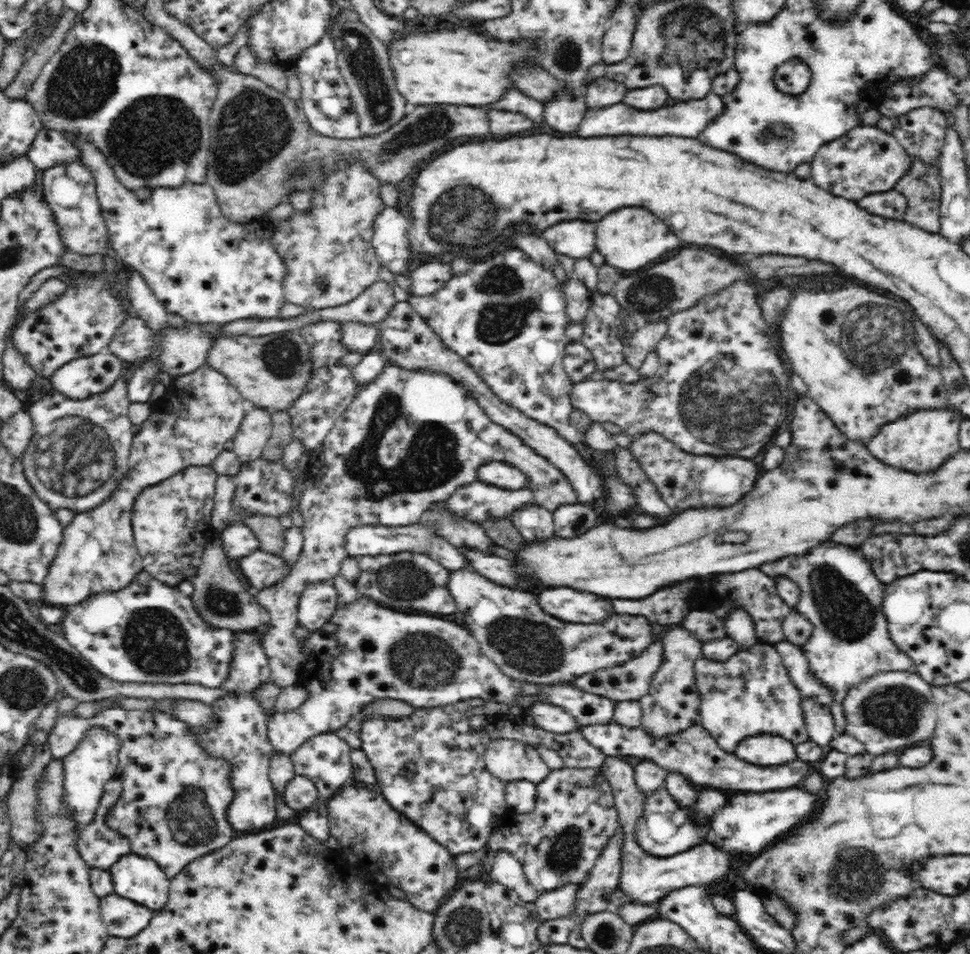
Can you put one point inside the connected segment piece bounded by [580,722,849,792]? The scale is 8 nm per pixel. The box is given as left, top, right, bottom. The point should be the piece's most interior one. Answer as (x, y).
(693, 752)

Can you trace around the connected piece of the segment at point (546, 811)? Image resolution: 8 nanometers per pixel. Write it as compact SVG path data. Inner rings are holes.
M568 767L551 769L546 780L536 785L538 796L534 810L518 813L513 820L502 820L491 834L488 850L513 854L536 890L544 890L540 878L542 868L554 868L560 874L558 888L567 884L581 885L610 836L617 831L618 812L612 787L601 769Z

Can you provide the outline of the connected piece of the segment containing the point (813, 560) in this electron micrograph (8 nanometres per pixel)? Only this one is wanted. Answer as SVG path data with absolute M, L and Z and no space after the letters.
M824 542L816 548L812 548L812 552L806 552L804 556L786 556L778 562L762 564L758 570L762 570L768 576L786 576L800 588L800 596L796 608L793 607L793 610L804 615L814 626L812 637L800 647L808 658L814 676L834 692L831 711L838 735L846 733L843 702L850 689L859 682L873 677L875 673L914 672L913 660L894 646L894 642L890 640L890 634L886 630L887 620L883 613L882 603L887 585L879 581L878 577L873 574L870 564L864 559L859 548L846 548L846 546Z

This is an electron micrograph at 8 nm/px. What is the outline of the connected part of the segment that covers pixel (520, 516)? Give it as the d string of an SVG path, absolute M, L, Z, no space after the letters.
M537 505L514 512L511 522L526 540L546 540L546 536L554 536L552 514Z

